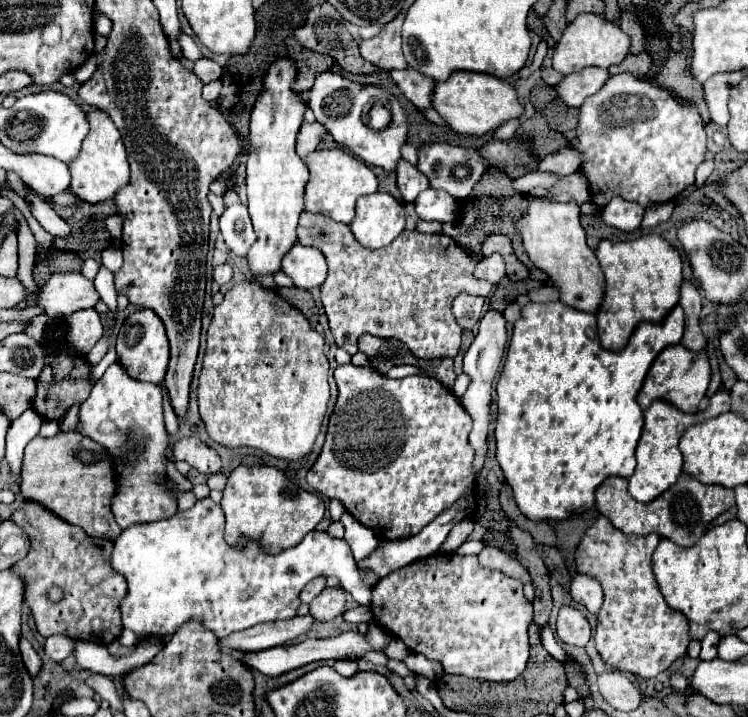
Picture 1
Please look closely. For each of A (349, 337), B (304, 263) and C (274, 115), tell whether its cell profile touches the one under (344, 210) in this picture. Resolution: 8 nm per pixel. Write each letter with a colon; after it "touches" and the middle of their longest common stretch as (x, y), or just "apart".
A: touches (327, 216)
B: apart
C: touches (306, 182)

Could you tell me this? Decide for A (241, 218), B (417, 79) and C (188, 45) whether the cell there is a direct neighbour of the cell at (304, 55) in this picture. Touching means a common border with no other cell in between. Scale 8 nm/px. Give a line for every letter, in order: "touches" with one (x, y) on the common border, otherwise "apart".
A: apart
B: apart
C: apart

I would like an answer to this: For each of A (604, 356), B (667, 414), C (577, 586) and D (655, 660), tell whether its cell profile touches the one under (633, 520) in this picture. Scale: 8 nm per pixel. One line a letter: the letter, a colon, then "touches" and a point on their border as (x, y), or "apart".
A: touches (601, 483)
B: touches (657, 495)
C: apart
D: touches (623, 531)

